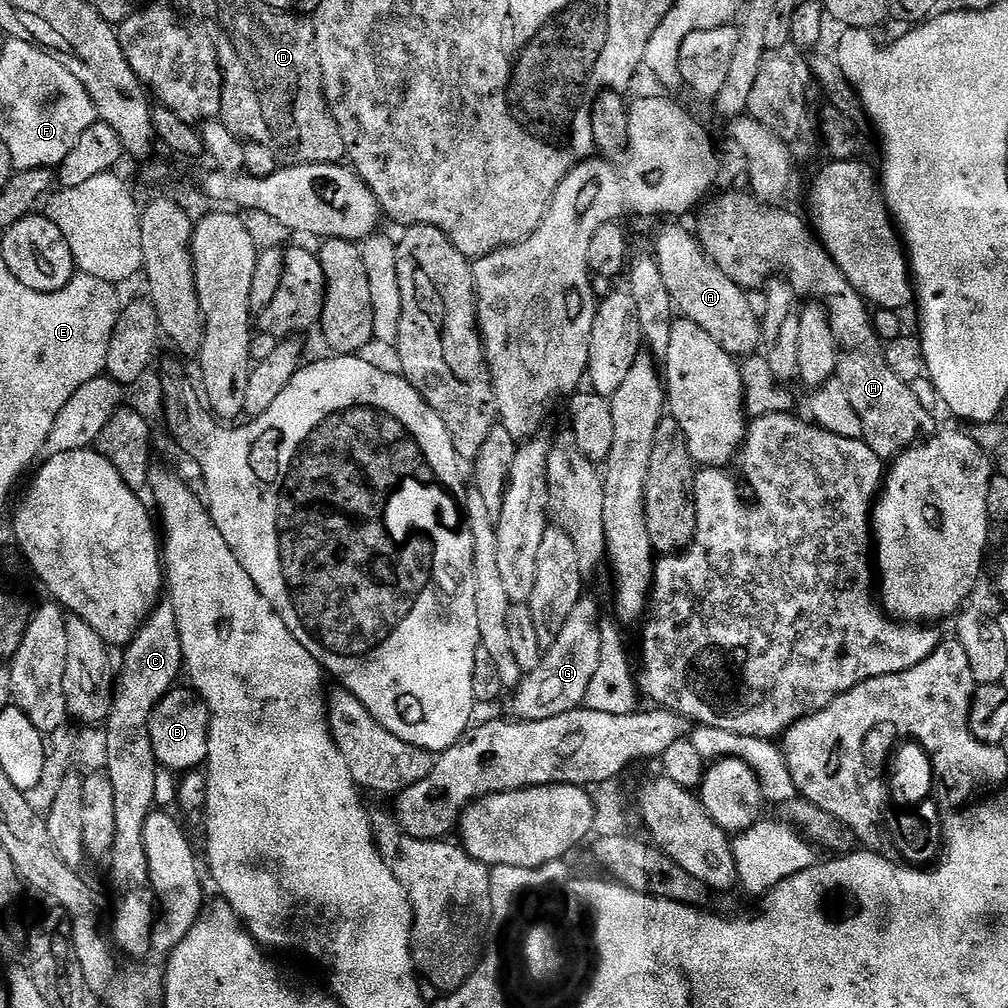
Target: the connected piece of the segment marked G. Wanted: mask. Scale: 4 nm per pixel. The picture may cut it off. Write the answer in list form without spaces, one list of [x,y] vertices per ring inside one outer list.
[[[581,595],[570,618],[566,620],[562,634],[558,634],[556,641],[546,649],[538,670],[527,673],[520,687],[511,693],[515,719],[554,718],[554,714],[566,714],[583,705],[586,690],[598,670],[598,658],[602,658],[602,613],[599,602],[588,595]]]

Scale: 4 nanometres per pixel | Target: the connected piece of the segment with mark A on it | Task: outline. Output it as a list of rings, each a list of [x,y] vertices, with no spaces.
[[[668,222],[656,240],[654,257],[661,267],[663,281],[675,304],[675,311],[683,319],[694,322],[722,346],[733,358],[755,353],[762,344],[762,320],[748,301],[749,293],[738,287],[714,262],[705,256],[700,241],[691,231],[679,228],[679,223]]]

